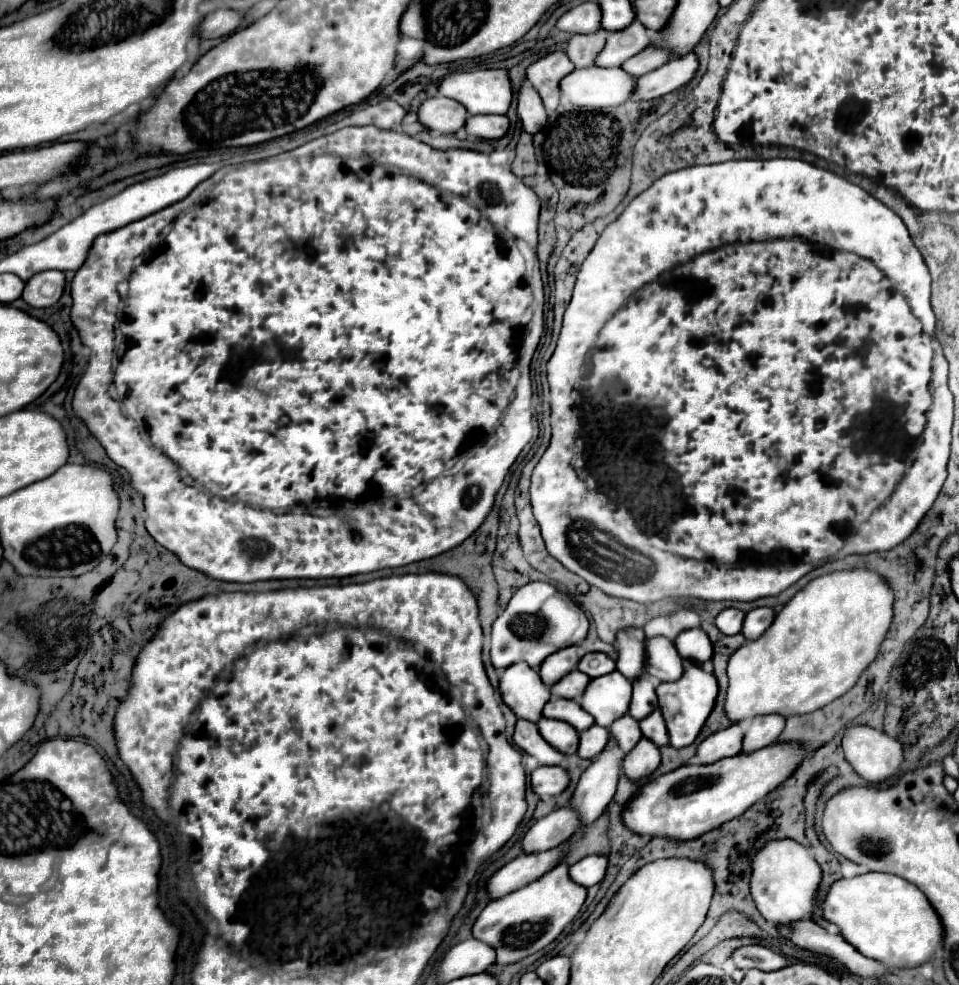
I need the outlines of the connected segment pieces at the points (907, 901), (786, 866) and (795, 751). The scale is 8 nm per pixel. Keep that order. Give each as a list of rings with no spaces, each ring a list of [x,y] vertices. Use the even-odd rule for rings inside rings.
[[[865,873],[857,875],[851,879],[839,879],[835,881],[827,895],[821,901],[821,915],[829,923],[837,925],[841,935],[845,937],[847,943],[855,945],[859,953],[871,959],[881,959],[887,961],[891,967],[917,967],[923,961],[927,961],[943,943],[943,927],[941,921],[927,901],[927,897],[909,881],[897,877],[897,875],[887,875],[887,873]]]
[[[793,839],[769,841],[767,845],[763,845],[763,849],[759,849],[759,853],[755,853],[751,869],[753,869],[751,871],[753,901],[759,913],[769,923],[787,925],[811,917],[813,899],[821,883],[821,869],[805,845]]]
[[[731,725],[729,729],[703,739],[691,759],[699,765],[683,765],[643,785],[641,791],[631,797],[631,805],[623,809],[623,825],[637,835],[691,841],[743,815],[753,803],[781,785],[805,757],[805,749],[797,743],[775,743],[751,755],[737,755],[741,753],[741,741],[743,731],[739,725]]]

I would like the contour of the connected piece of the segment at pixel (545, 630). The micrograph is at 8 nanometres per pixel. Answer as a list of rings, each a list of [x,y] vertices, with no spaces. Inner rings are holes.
[[[543,581],[527,583],[517,589],[517,593],[507,603],[507,609],[493,623],[491,661],[497,669],[507,669],[519,661],[525,661],[533,669],[539,669],[539,665],[551,653],[581,643],[587,635],[587,629],[589,621],[585,613],[565,593]]]

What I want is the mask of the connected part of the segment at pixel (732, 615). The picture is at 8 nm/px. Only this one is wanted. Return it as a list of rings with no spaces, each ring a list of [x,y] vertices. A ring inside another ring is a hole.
[[[723,609],[717,617],[715,617],[715,625],[723,635],[737,635],[743,627],[743,619],[745,613],[739,609]]]

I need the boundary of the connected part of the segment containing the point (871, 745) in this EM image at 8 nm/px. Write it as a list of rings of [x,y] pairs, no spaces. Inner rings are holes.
[[[855,725],[855,727],[847,727],[843,733],[843,751],[845,751],[845,759],[851,763],[851,767],[871,785],[883,783],[883,781],[893,781],[895,773],[901,767],[903,761],[903,747],[899,741],[895,741],[893,737],[889,737],[885,731],[881,729],[873,729],[867,725]]]

